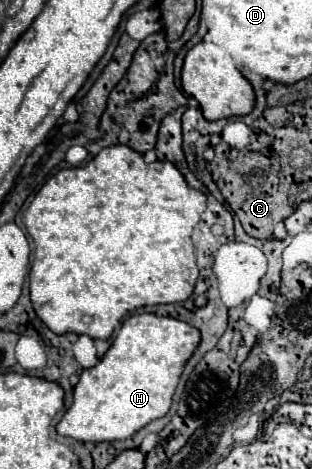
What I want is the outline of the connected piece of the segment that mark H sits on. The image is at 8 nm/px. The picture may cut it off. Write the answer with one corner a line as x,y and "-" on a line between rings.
133,314
127,318
117,332
113,344
105,352
105,356
91,368
83,370
79,376
79,382
73,388
73,404
63,414
59,424
55,426
57,434
79,440
79,442
115,442
131,438
137,430
147,426
149,422
165,416
171,406
171,398
175,394
175,388
179,384
179,376
183,372
183,366
191,358
193,350
197,348
201,340
199,330
195,330
191,324
175,320
171,316
155,316
155,314

